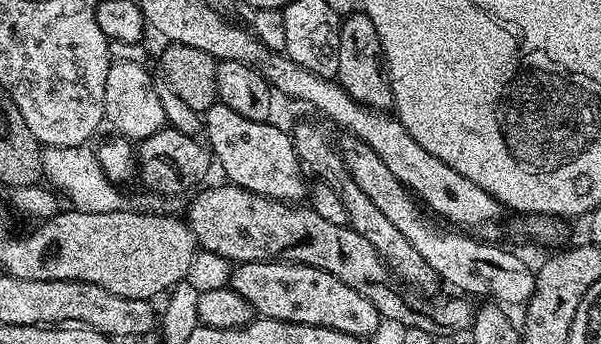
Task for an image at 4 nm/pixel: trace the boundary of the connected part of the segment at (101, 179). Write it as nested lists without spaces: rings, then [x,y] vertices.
[[[89,145],[79,147],[45,147],[41,150],[41,171],[44,180],[58,194],[69,200],[72,208],[84,213],[102,213],[103,211],[119,211],[120,209],[136,209],[138,211],[157,211],[162,208],[162,198],[156,193],[140,191],[129,198],[121,197],[118,186],[103,171],[96,152]]]

